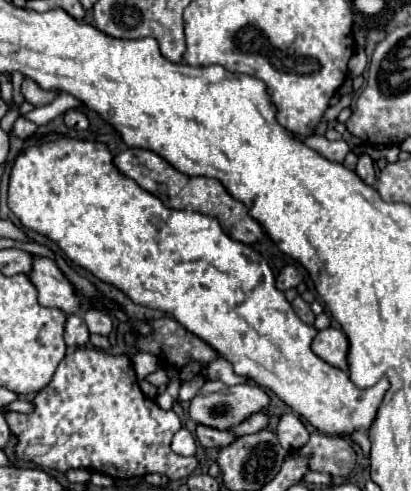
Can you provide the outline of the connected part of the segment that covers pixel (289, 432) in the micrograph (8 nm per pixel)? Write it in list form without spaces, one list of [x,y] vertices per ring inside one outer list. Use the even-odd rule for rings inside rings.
[[[286,413],[278,419],[278,425],[276,425],[276,435],[280,439],[280,445],[286,449],[286,451],[296,451],[300,449],[302,445],[306,445],[310,433],[308,429],[304,427],[304,423],[300,421],[298,415],[294,413]]]

